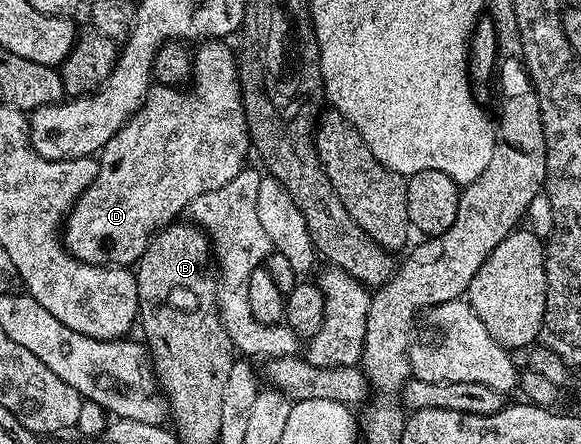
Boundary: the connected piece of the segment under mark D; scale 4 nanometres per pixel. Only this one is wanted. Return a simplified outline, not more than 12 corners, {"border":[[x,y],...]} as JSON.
{"border":[[193,51],[195,95],[152,86],[61,228],[130,268],[245,170],[237,55]]}

